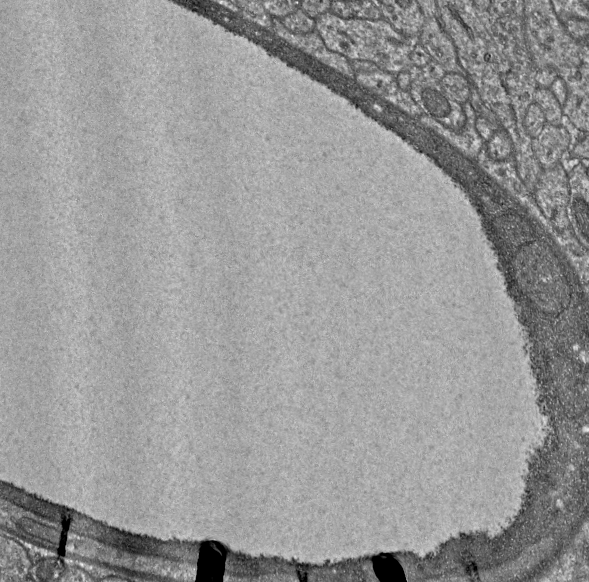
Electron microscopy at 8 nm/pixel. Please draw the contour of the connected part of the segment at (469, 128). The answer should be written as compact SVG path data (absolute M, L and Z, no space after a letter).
M470 99L462 104L466 115L464 127L460 131L454 131L435 118L428 116L424 112L418 116L418 119L424 125L432 128L439 135L444 137L455 148L470 159L477 160L480 150L486 145L486 142L480 136L476 129L477 113L470 103Z

